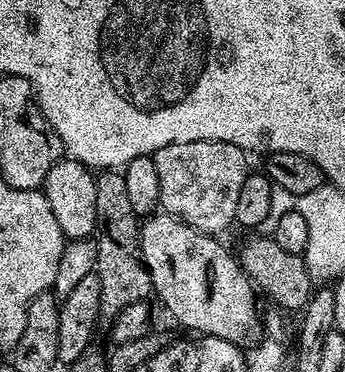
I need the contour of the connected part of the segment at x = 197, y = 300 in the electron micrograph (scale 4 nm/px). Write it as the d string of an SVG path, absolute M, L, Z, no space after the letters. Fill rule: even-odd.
M152 214L147 217L140 225L140 249L142 250L142 258L144 264L148 267L148 273L152 279L152 290L155 299L160 299L164 303L164 308L181 324L184 328L193 328L193 333L203 334L205 336L217 336L223 340L228 340L232 344L239 344L241 346L253 346L261 342L266 332L265 325L262 323L262 316L260 320L260 312L256 309L256 296L258 297L257 289L254 287L251 280L248 279L248 275L244 273L244 269L240 267L240 261L235 255L232 256L219 244L215 235L199 232L198 229L192 228L189 224L183 223L176 219L175 216L169 216L167 214Z

